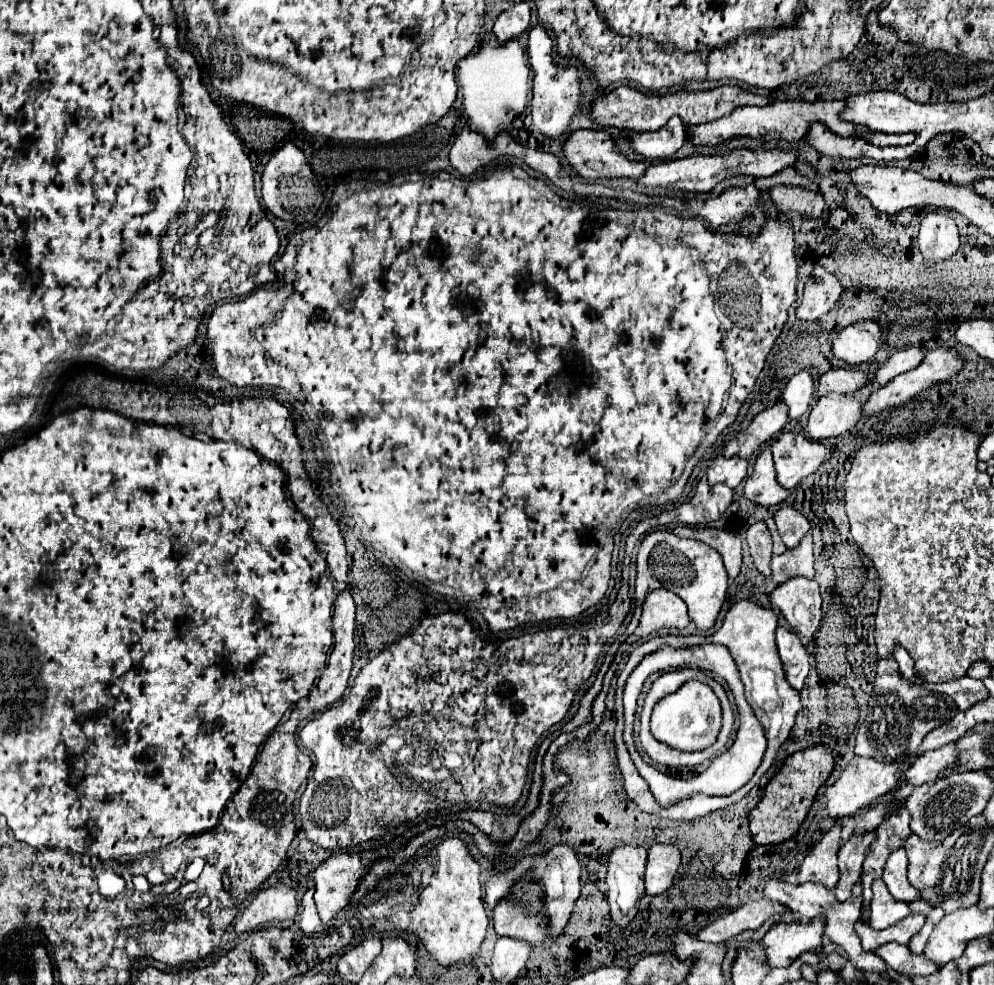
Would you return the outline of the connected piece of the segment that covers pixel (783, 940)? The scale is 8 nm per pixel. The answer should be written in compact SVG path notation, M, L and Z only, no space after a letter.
M820 917L810 921L808 925L778 923L762 939L764 963L768 963L770 969L788 967L802 953L820 949L822 937L824 937L824 923Z

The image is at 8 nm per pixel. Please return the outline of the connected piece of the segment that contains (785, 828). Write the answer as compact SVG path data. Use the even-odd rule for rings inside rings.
M814 745L808 747L806 751L790 755L784 761L782 769L776 773L776 777L772 777L772 781L766 785L760 803L748 815L752 841L756 845L778 845L794 837L816 797L818 787L822 787L832 769L834 769L834 757L826 745Z

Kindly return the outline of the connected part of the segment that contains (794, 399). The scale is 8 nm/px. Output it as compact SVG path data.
M810 371L796 373L788 381L788 385L786 385L784 393L782 393L782 401L790 409L790 419L802 417L808 411L812 399L814 399L814 379L812 379Z

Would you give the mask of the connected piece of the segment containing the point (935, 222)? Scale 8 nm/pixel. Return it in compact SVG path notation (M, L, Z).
M932 211L920 223L918 247L924 261L944 261L960 247L958 227L952 217Z

